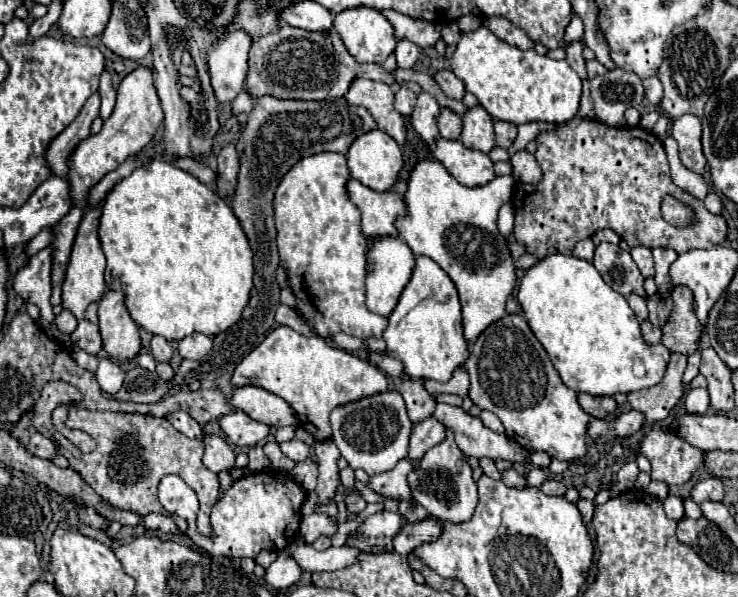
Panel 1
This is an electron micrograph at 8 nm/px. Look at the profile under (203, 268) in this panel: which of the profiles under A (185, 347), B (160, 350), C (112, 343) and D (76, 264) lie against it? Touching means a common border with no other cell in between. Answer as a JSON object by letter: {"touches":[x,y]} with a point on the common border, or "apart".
{"A":{"touches":[194,333]},"B":{"touches":[164,337]},"C":{"touches":[125,305]},"D":{"touches":[101,245]}}

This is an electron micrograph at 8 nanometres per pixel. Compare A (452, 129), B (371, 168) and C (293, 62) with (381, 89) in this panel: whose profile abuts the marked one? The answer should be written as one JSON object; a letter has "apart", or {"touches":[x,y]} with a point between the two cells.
{"A":"apart","B":{"touches":[389,135]},"C":{"touches":[367,79]}}

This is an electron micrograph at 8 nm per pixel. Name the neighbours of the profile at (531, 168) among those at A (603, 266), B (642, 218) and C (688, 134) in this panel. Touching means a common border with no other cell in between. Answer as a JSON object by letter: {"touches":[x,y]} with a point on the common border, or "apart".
{"A":"apart","B":{"touches":[541,171]},"C":"apart"}

